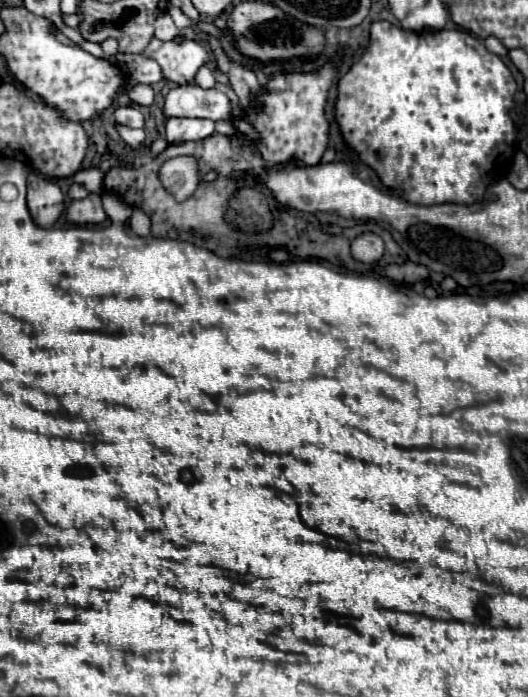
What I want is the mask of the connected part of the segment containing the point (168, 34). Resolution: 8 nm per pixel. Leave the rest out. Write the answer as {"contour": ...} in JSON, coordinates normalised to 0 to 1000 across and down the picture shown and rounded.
{"contour":[[[295,32],[295,52],[307,57],[326,57],[330,49],[337,49],[341,43],[333,40],[330,32]]]}

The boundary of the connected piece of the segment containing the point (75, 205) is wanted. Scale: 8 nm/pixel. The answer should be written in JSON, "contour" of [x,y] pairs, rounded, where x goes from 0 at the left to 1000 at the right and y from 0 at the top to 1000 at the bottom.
{"contour":[[[167,278],[155,287],[140,287],[129,301],[125,301],[125,313],[136,321],[193,321],[201,316],[201,304],[193,298],[193,281],[189,278]]]}

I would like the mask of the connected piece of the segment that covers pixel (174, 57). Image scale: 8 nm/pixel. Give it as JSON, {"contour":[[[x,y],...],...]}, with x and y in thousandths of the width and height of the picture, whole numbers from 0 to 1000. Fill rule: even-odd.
{"contour":[[[288,55],[269,77],[295,86],[307,98],[311,112],[333,121],[367,118],[375,98],[398,89],[394,66],[371,57],[352,57],[337,63],[337,60],[307,60],[299,55]]]}

